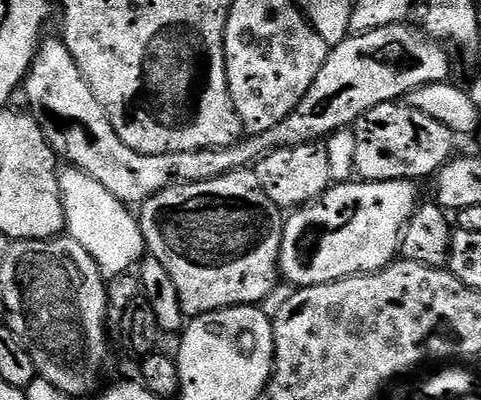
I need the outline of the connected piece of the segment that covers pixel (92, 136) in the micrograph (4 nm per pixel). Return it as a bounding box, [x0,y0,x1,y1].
[21,22,450,206]

